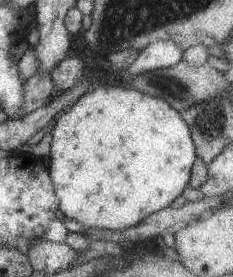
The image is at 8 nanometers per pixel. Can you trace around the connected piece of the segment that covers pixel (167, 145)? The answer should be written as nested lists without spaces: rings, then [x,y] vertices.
[[[105,81],[81,94],[53,125],[48,160],[58,215],[79,221],[83,227],[125,229],[144,217],[167,208],[187,187],[196,153],[189,128],[180,112],[166,101],[134,89],[111,86]]]

